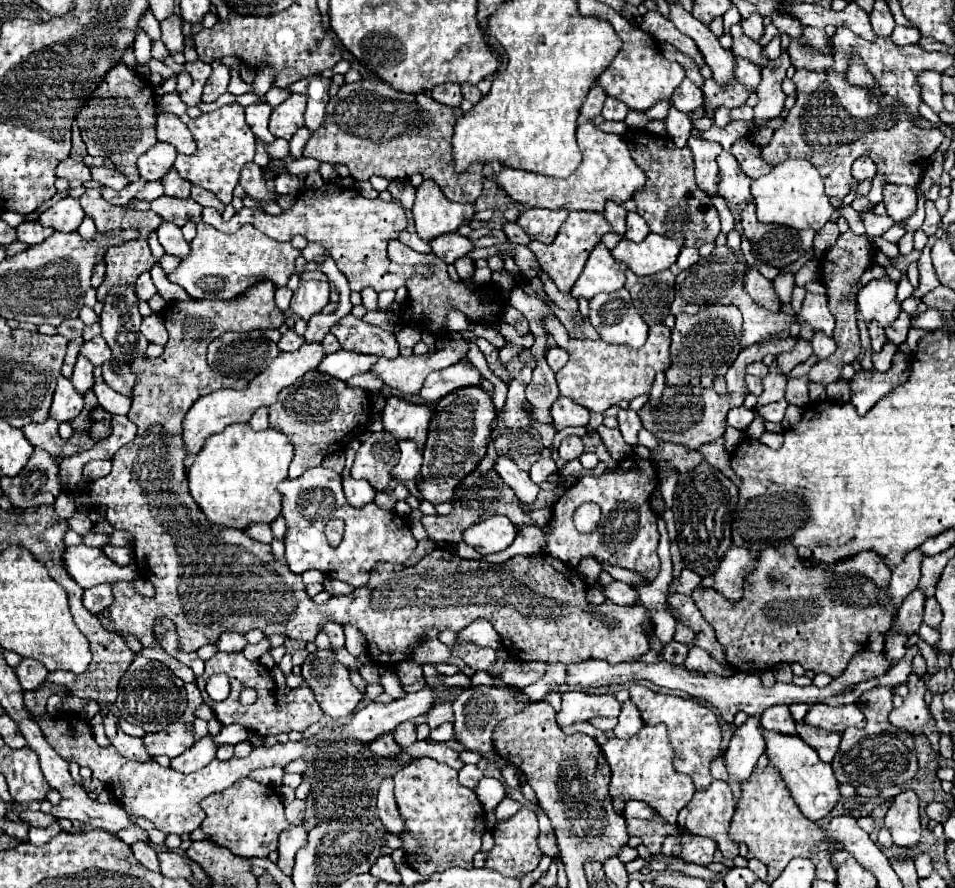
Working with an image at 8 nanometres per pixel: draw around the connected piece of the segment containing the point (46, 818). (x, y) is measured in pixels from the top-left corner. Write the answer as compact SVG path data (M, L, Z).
M24 810L24 812L20 812L20 818L22 818L24 822L28 822L30 826L40 826L40 828L50 826L52 822L56 822L54 816L42 814L40 810Z

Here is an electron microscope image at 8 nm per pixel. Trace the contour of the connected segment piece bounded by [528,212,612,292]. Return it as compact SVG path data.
M570 212L552 244L544 246L542 242L534 240L534 242L528 244L528 248L536 254L536 258L540 262L540 268L550 274L550 278L556 282L558 290L560 292L570 292L574 282L578 280L578 276L580 276L592 248L608 232L612 232L612 226L606 222L604 214L598 214L598 212Z

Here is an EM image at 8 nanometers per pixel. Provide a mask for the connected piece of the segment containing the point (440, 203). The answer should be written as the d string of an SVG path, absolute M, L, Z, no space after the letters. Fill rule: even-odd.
M424 180L416 186L412 214L418 236L424 242L430 242L432 238L456 232L460 224L466 224L474 216L474 206L450 202L436 182Z

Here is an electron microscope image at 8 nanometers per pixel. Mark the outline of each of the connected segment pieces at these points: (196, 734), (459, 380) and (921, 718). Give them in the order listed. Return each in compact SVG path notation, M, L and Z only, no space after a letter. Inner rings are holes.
M190 682L190 684L186 684L186 692L188 692L188 708L186 708L184 716L178 718L178 722L170 724L168 730L164 730L164 732L142 736L142 742L150 756L166 754L168 758L176 758L178 754L182 754L190 746L194 746L194 742L204 738L204 734L210 734L208 722L194 716L194 710L204 702L198 686L194 682Z
M454 364L454 366L432 372L426 378L424 388L420 390L420 396L428 404L434 404L438 402L438 398L444 398L446 394L458 388L480 386L480 382L482 382L482 374L472 364Z
M910 674L908 690L910 690L910 694L904 698L904 704L890 712L890 722L894 726L910 728L914 734L922 734L922 728L926 724L936 724L924 702L926 686L924 686L922 678L916 674Z

